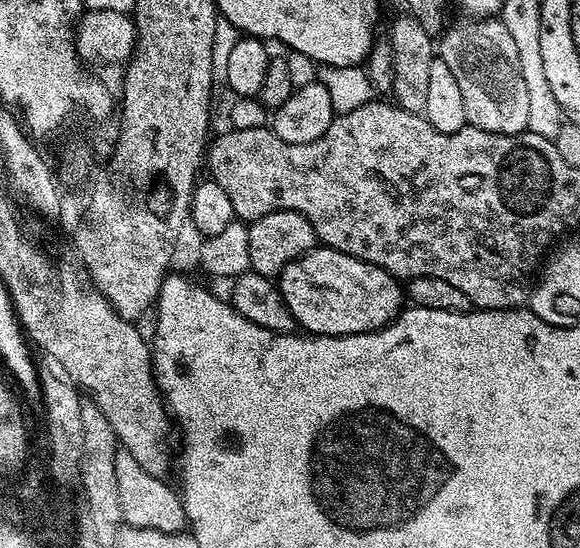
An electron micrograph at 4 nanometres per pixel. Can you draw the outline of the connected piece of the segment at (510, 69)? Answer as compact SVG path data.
M466 18L463 21L463 24L447 27L441 33L436 52L441 60L448 62L460 86L467 125L505 136L527 131L531 122L528 118L528 86L524 86L524 74L520 74L520 54L516 51L512 34L508 34L508 26L504 26L498 18Z

